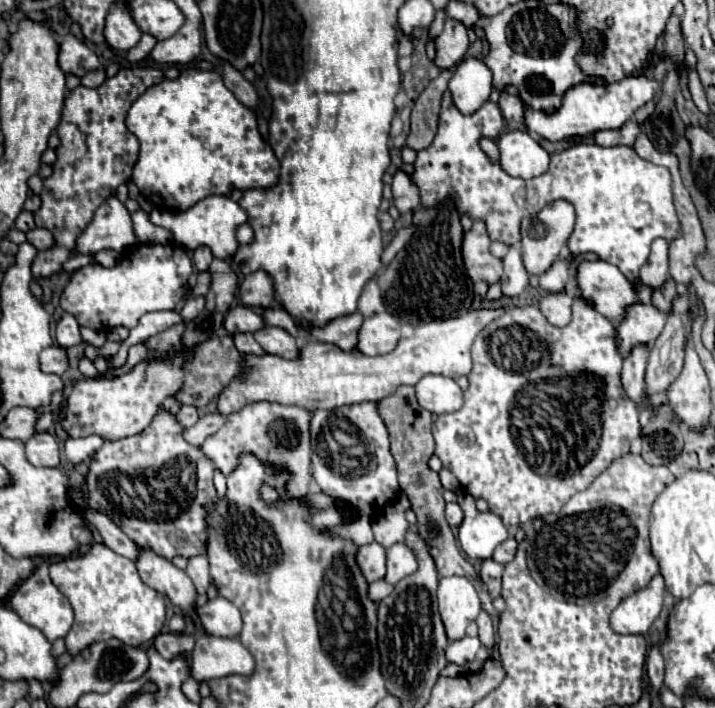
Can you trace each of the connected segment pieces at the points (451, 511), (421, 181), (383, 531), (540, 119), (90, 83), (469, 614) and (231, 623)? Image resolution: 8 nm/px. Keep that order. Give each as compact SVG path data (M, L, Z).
M447 503L445 517L447 517L447 523L451 527L457 527L461 523L461 519L463 519L463 511L461 511L461 507L457 503Z
M447 91L445 97L443 97L441 115L439 115L439 131L437 131L433 143L431 143L427 149L423 149L423 151L417 153L417 159L415 159L415 163L413 163L413 165L415 165L415 173L411 175L411 181L413 181L413 183L417 185L417 189L419 189L421 207L423 207L423 209L425 209L425 207L435 207L437 201L451 199L451 201L455 203L455 209L457 209L459 217L467 215L471 221L481 219L481 221L485 223L487 231L489 231L489 239L491 239L491 241L501 239L501 243L513 247L513 245L521 243L521 231L519 231L519 227L521 227L521 221L523 221L525 217L533 217L537 211L541 211L541 209L543 209L547 203L551 203L551 201L565 199L565 201L573 203L573 205L575 205L575 211L577 211L576 224L568 239L570 253L573 253L573 255L595 253L595 255L599 255L603 261L613 263L615 267L619 267L619 271L621 271L629 281L635 281L635 279L639 277L639 269L641 269L641 265L645 263L645 259L649 257L649 249L651 249L653 239L663 237L663 239L667 239L667 241L673 241L673 239L679 239L679 237L681 237L681 223L679 223L679 219L677 219L677 213L675 213L675 207L673 207L671 189L669 189L669 185L671 185L671 175L669 175L669 171L667 171L665 167L659 167L659 165L653 165L653 163L649 163L649 161L643 161L643 159L641 159L633 149L629 149L629 147L609 147L609 149L607 149L607 147L601 147L601 145L583 145L583 143L581 143L581 145L573 145L573 147L569 147L569 149L565 149L565 151L561 151L561 153L553 153L553 155L551 155L551 165L549 165L549 171L547 171L547 173L543 173L543 175L539 175L539 177L535 177L535 179L529 179L529 181L525 181L525 179L513 179L513 177L509 177L499 165L493 165L493 163L487 159L487 155L483 153L483 149L479 147L479 141L481 141L481 139L485 139L485 137L501 137L501 131L503 131L503 117L501 117L499 107L497 107L495 103L487 101L487 103L485 103L479 111L475 111L473 115L461 115L461 113L457 111L457 107L453 105L451 95L449 95L449 91Z
M401 493L399 495L399 501L393 503L393 507L385 507L383 519L377 519L373 523L375 541L381 543L385 549L389 549L391 545L403 541L403 535L409 529L409 523L405 519L405 511L409 507L411 507L411 503L409 503L407 495Z
M631 75L631 77L625 77L623 81L609 83L609 85L581 83L565 93L561 109L553 115L545 115L525 107L525 125L529 131L549 141L561 141L567 137L585 137L585 135L595 135L597 131L621 129L627 121L633 119L637 109L653 101L659 93L661 93L661 81L645 77L645 75L635 75L635 77Z
M103 69L85 73L85 75L81 77L81 85L83 85L83 87L99 87L103 81L105 81L105 71L103 71Z
M443 577L437 589L439 613L445 625L449 641L465 637L465 629L477 619L481 611L481 601L473 583L467 577Z
M215 597L207 605L199 607L199 617L201 617L205 631L217 637L237 639L243 627L239 609L223 597Z

